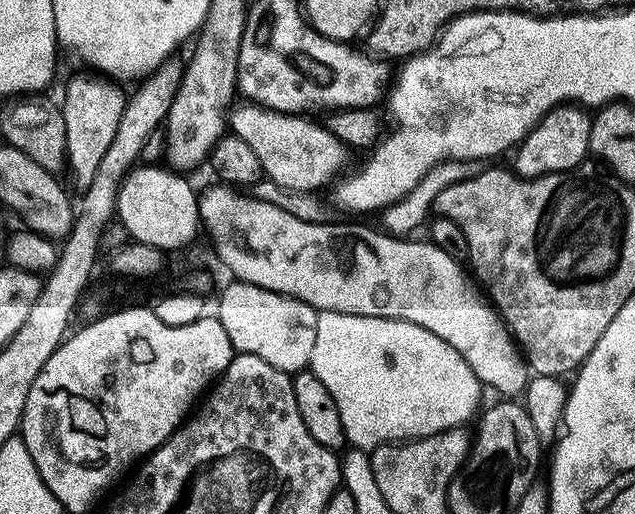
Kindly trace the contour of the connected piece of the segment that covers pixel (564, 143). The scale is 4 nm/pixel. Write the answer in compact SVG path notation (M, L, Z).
M569 104L554 109L526 136L526 140L517 146L513 154L513 172L520 177L533 179L553 173L570 173L579 165L587 164L591 156L590 132L593 126L591 114L585 108Z

